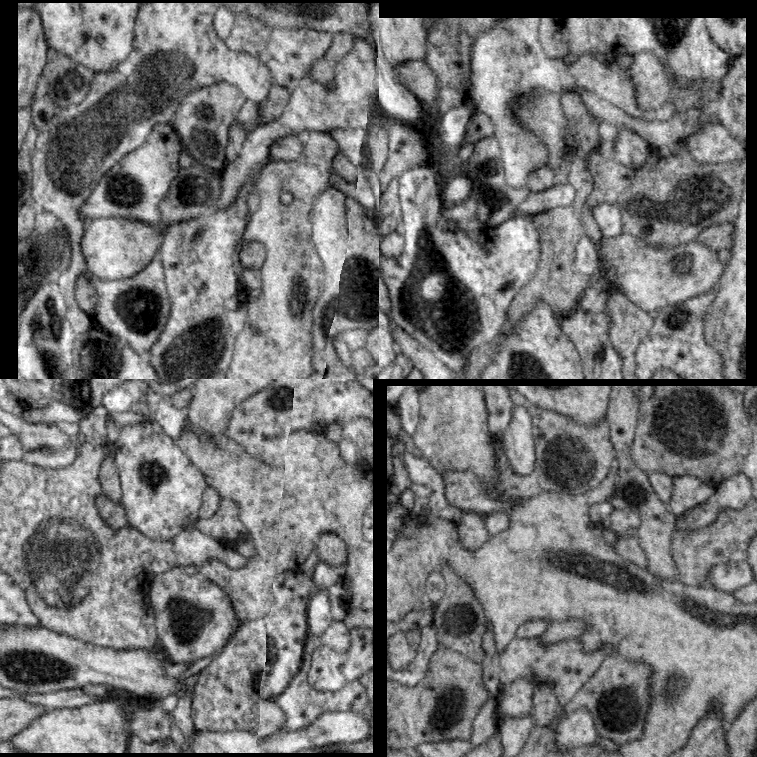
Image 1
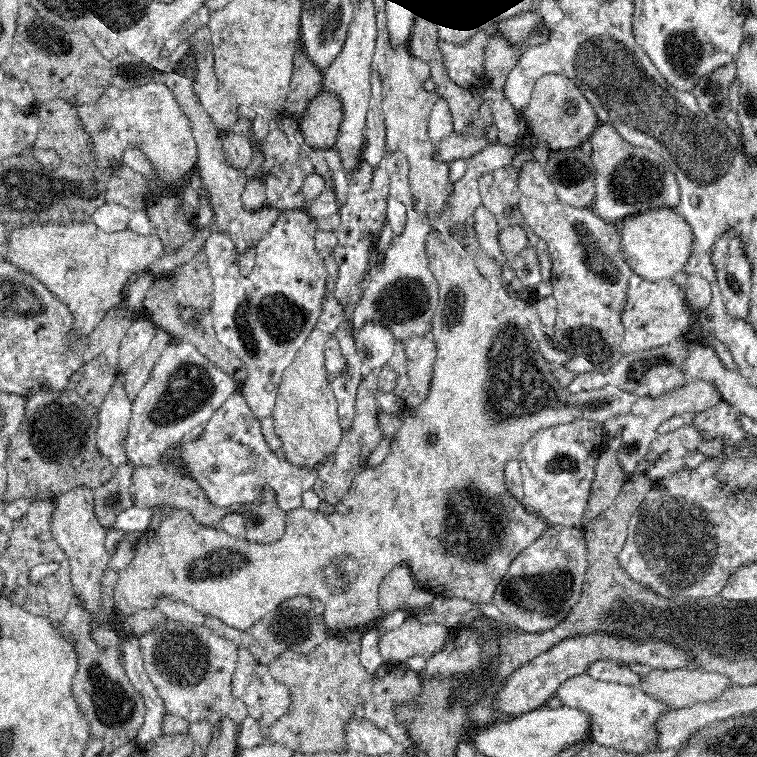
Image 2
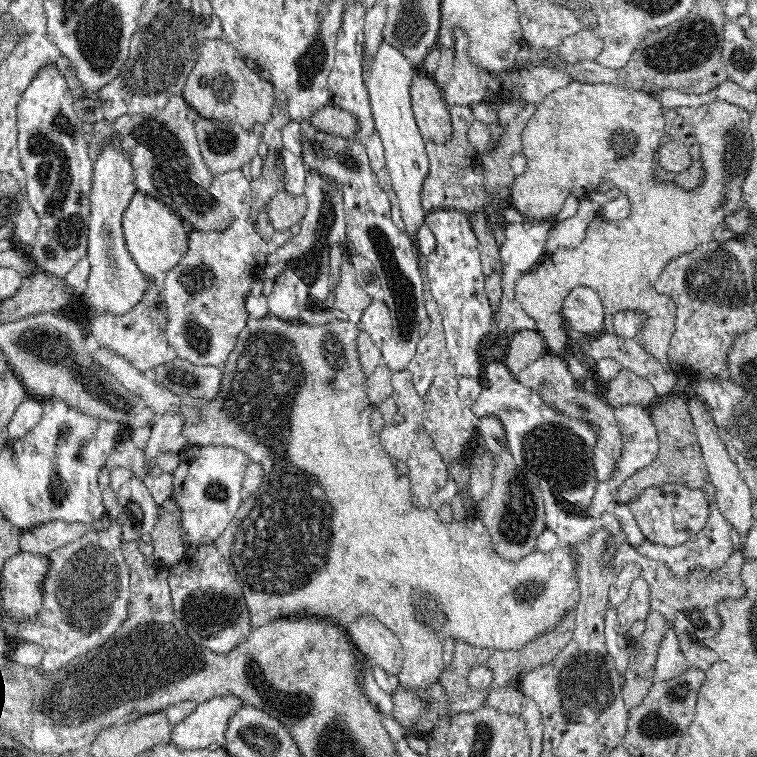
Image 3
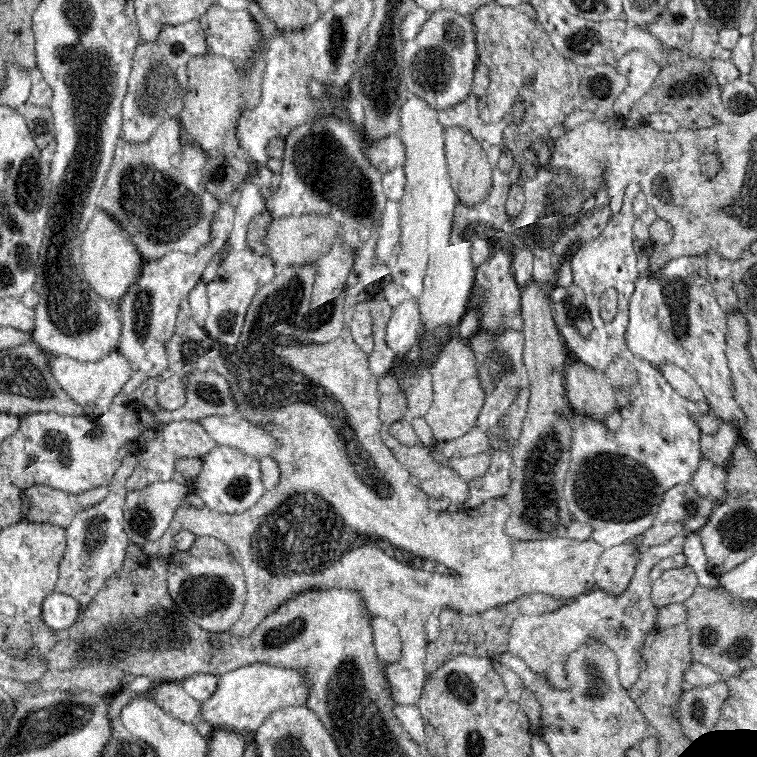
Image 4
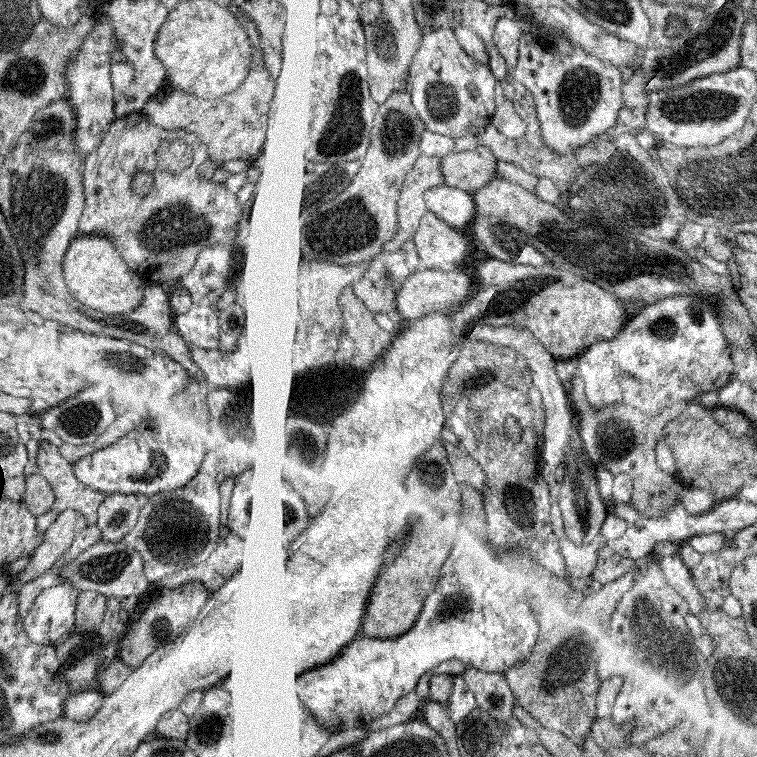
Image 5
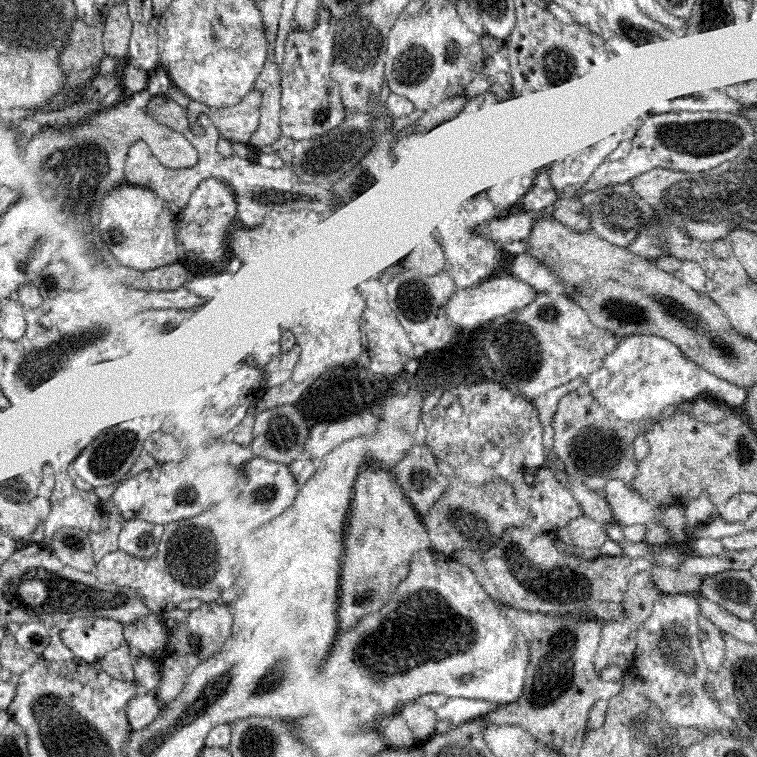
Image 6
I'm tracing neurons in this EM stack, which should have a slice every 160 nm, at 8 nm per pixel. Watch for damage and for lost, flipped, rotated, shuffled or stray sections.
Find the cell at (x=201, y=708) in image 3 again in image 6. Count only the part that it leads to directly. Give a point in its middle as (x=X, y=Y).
(x=444, y=637)

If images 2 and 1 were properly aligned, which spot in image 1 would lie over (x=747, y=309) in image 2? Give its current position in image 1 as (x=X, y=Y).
(x=37, y=321)

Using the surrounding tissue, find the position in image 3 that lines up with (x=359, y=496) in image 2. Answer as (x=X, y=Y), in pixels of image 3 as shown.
(x=396, y=500)

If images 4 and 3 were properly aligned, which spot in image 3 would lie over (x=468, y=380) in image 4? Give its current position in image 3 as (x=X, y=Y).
(x=440, y=362)

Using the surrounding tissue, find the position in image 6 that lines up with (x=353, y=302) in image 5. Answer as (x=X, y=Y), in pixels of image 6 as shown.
(x=381, y=319)

